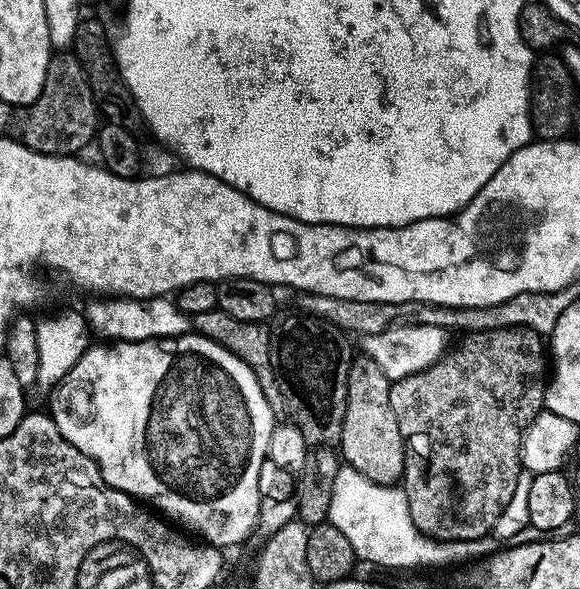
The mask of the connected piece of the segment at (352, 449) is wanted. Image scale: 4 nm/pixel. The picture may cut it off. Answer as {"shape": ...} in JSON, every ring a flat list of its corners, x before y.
{"shape":[[365,358,350,361,341,448,341,459,376,484,397,485,408,468,406,446,402,442,396,414,392,414,392,381,384,375,380,366,376,366,376,362]]}

